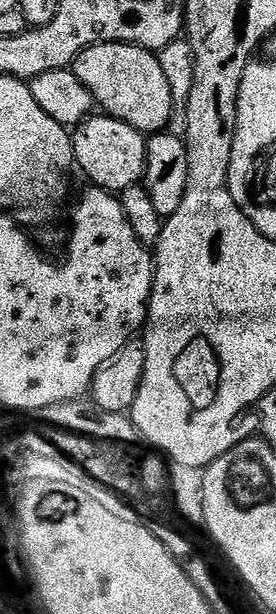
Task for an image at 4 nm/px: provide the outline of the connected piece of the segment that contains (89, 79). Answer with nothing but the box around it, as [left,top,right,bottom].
[73,43,177,137]

